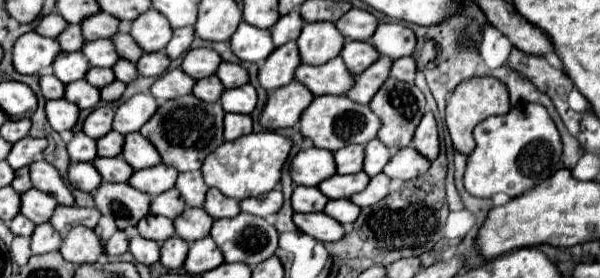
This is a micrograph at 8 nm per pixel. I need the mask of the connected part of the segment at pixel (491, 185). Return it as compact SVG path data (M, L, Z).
M523 103L513 107L507 115L489 117L475 127L473 137L477 145L467 157L467 169L463 177L465 191L473 197L489 199L497 193L517 197L551 177L559 167L563 147L559 131L541 105Z

